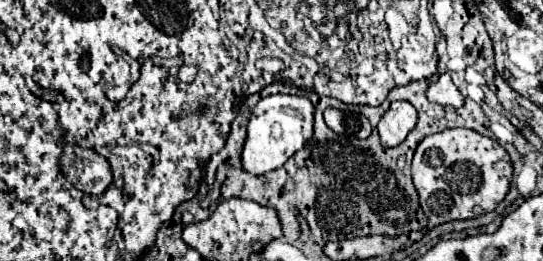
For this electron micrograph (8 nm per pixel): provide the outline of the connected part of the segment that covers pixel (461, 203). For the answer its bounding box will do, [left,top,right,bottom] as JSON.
[413,129,513,229]

